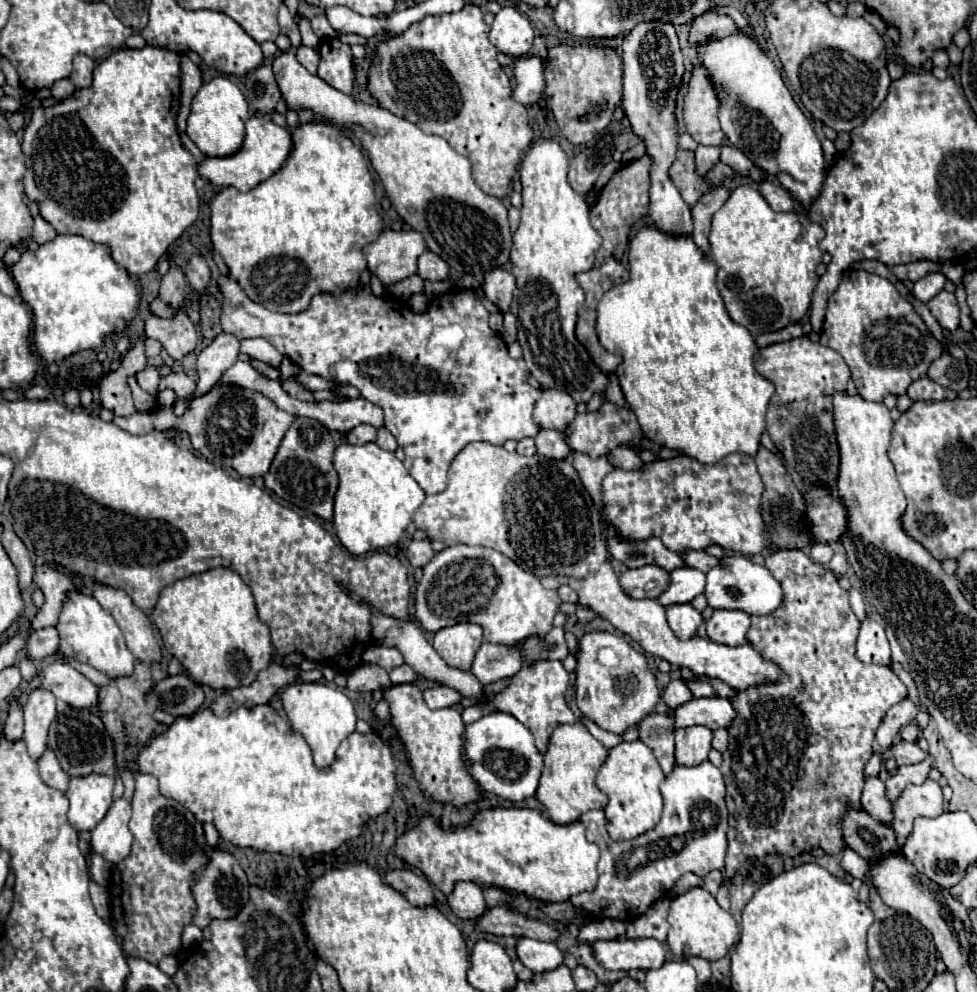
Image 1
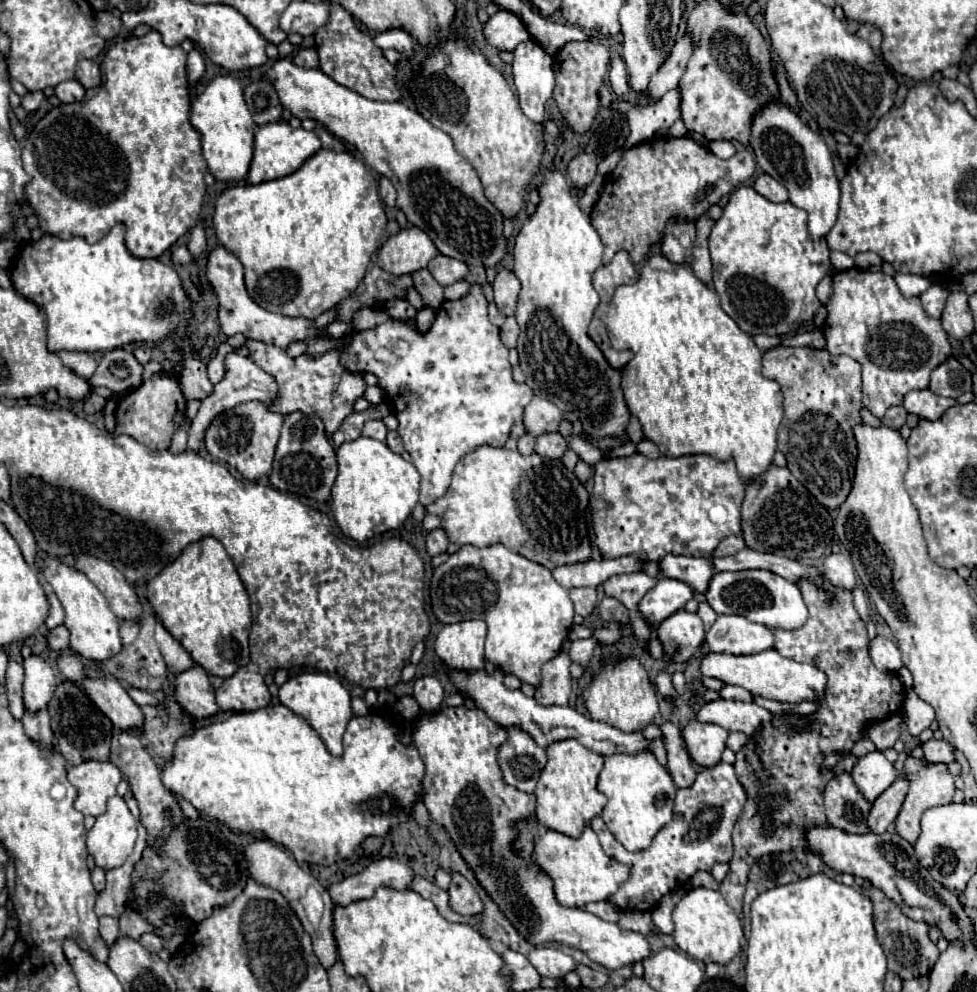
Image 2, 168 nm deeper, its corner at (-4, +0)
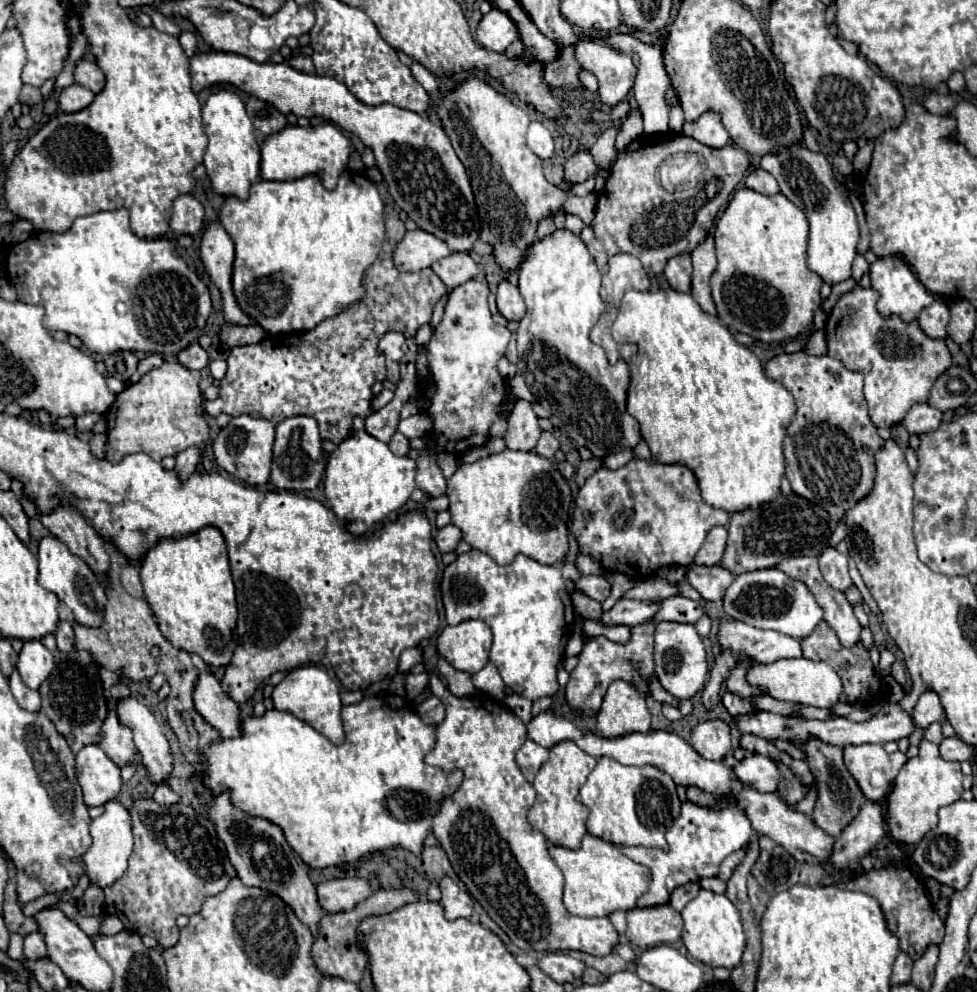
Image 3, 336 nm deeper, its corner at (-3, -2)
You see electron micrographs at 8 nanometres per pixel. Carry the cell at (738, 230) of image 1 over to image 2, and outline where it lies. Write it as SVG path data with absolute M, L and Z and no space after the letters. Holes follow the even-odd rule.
M738 187L716 221L710 235L710 257L714 263L714 289L720 297L722 309L736 321L736 325L748 335L786 335L796 331L802 323L810 321L820 301L816 297L816 285L830 271L828 245L824 239L812 241L806 227L806 211L798 209L790 201L772 203L752 187Z

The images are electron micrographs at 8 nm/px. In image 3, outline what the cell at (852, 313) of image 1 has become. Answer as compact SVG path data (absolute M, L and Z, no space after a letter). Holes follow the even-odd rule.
M855 285L843 293L825 323L827 355L843 361L845 367L865 375L865 399L869 417L877 427L901 423L915 403L925 403L929 391L949 365L951 353L943 339L931 339L919 327L919 321L903 321L899 315L883 317L877 311L877 291Z

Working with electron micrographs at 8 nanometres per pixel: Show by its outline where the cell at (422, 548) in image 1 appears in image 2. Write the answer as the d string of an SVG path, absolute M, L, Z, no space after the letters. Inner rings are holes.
M434 529L434 531L430 531L428 537L426 537L426 549L428 549L428 553L430 553L432 557L436 557L436 555L440 555L440 553L446 553L448 545L450 545L450 541L448 541L444 529Z

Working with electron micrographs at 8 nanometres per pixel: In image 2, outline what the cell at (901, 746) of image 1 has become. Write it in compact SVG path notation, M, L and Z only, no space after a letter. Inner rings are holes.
M930 739L922 747L924 747L924 757L932 763L952 763L954 761L954 747L944 739Z

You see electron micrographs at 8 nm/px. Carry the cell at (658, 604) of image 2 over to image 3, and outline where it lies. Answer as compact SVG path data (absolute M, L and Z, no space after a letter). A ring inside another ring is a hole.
M619 599L611 611L603 613L603 623L605 625L643 625L647 621L653 621L657 611L661 609L661 599L659 601L637 601L637 599Z

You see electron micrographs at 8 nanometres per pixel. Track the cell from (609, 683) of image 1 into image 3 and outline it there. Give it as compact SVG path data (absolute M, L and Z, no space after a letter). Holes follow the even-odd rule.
M621 679L613 681L603 697L603 705L597 713L597 735L613 737L625 733L645 733L651 729L651 713L645 703L645 695L631 683Z

